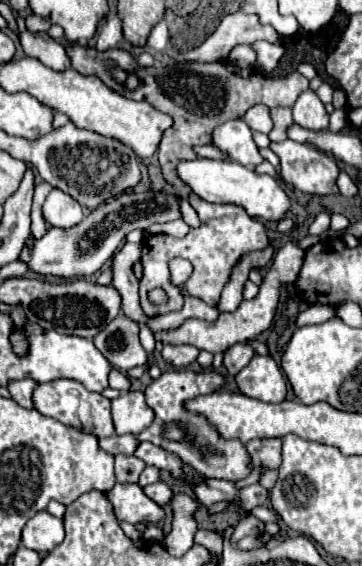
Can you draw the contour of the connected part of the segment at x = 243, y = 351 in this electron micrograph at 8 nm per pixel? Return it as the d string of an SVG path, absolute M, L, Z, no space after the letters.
M236 344L224 354L224 366L228 370L228 376L236 376L256 354L256 350L250 344Z

